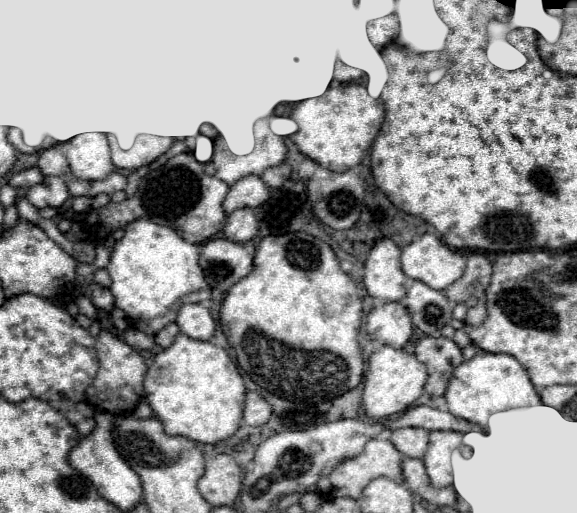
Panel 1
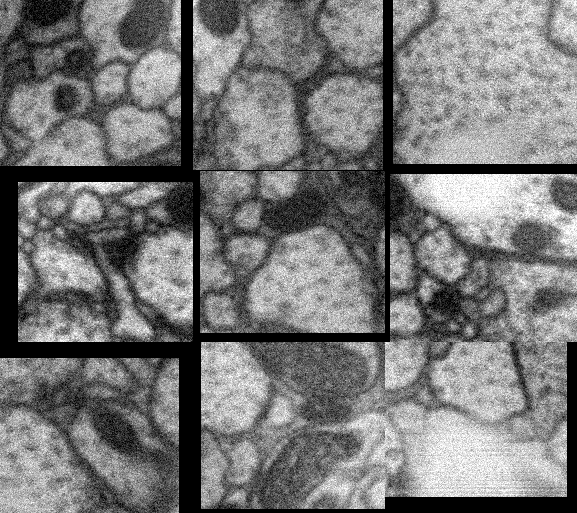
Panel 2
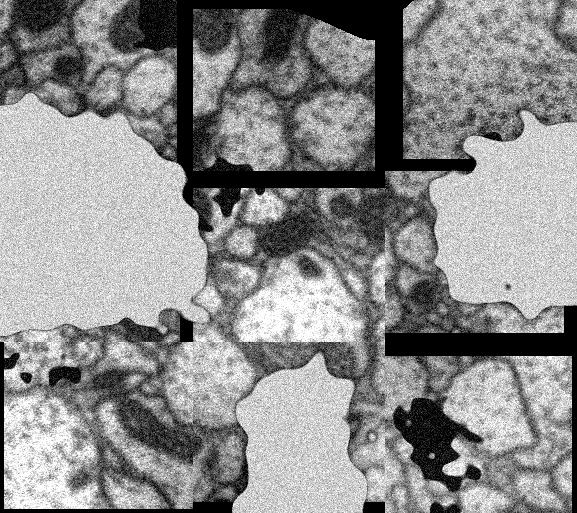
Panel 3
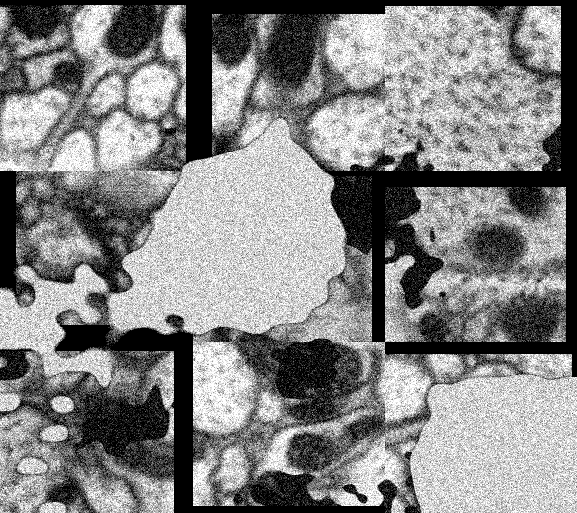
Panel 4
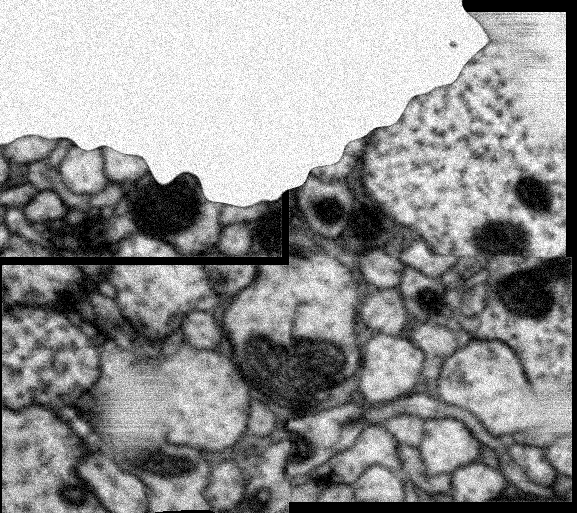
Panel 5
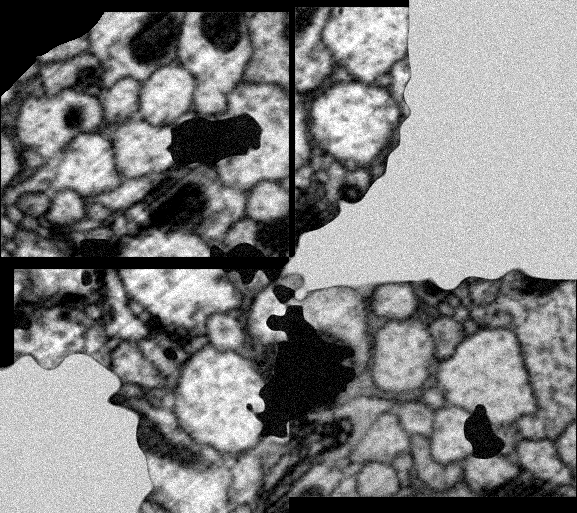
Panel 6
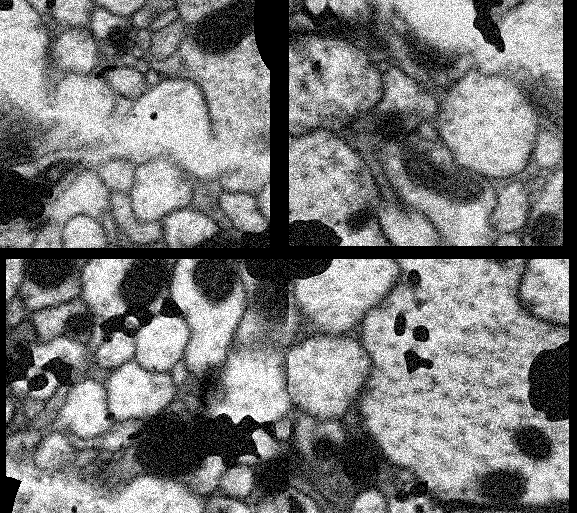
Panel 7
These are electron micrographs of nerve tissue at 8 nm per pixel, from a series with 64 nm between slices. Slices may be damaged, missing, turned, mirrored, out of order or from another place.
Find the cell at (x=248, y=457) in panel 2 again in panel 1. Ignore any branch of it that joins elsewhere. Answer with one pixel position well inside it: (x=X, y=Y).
(x=221, y=486)

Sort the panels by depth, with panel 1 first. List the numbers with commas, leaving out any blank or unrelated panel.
1, 5, 4, 7, 3, 6, 2

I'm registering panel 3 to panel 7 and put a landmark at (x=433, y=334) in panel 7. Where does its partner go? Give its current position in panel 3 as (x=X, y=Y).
(x=469, y=67)

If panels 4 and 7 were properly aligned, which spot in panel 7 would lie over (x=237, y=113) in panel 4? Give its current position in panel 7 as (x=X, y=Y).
(x=221, y=356)

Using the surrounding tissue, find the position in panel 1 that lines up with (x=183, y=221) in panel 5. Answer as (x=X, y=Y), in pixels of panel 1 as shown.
(x=190, y=207)

